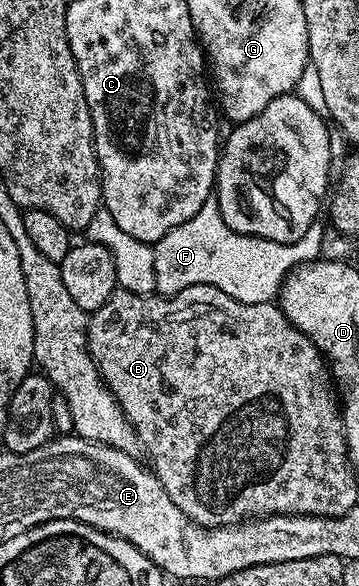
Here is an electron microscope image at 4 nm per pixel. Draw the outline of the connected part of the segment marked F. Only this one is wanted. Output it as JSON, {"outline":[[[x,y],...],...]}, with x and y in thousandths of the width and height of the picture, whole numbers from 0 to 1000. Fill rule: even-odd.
{"outline":[[[602,343],[568,346],[532,377],[510,377],[510,384],[476,391],[476,398],[423,416],[435,502],[468,507],[532,486],[588,486],[621,493],[621,500],[655,514],[758,517],[780,505],[783,485],[819,457],[891,440],[900,396],[875,384],[833,413],[816,415],[669,401],[621,377]]]}

